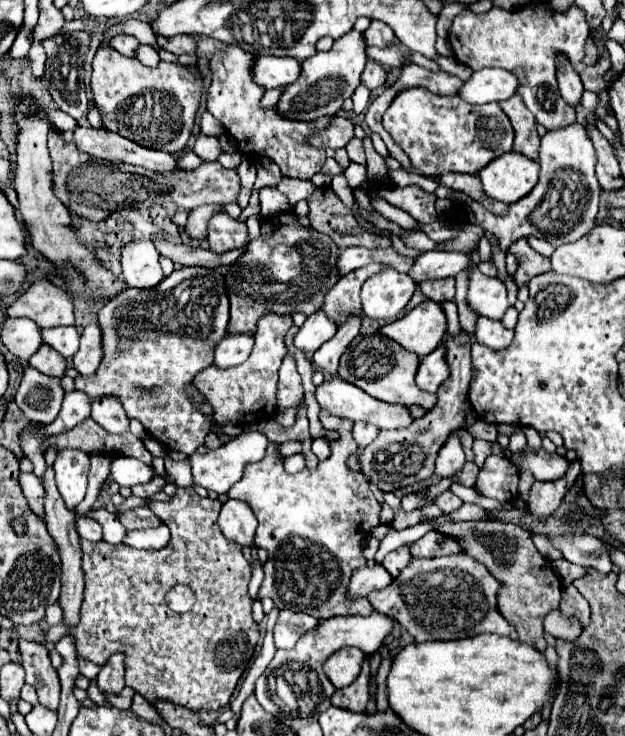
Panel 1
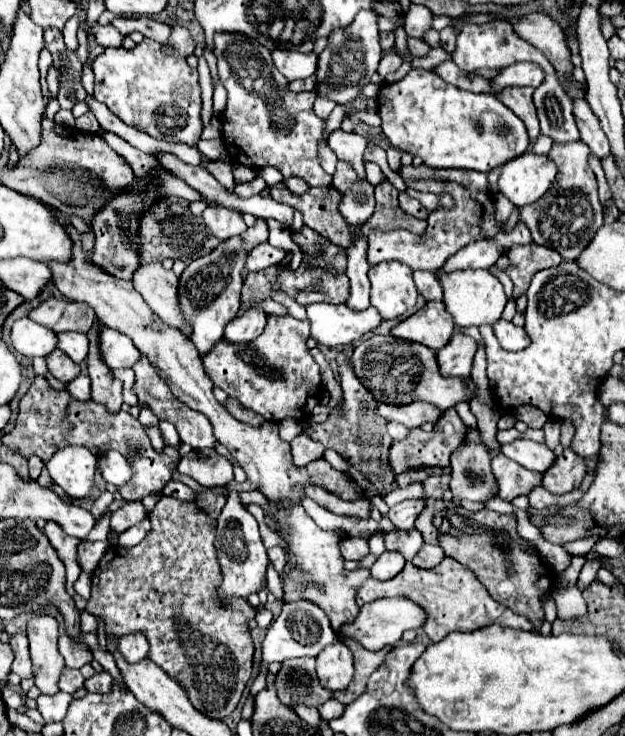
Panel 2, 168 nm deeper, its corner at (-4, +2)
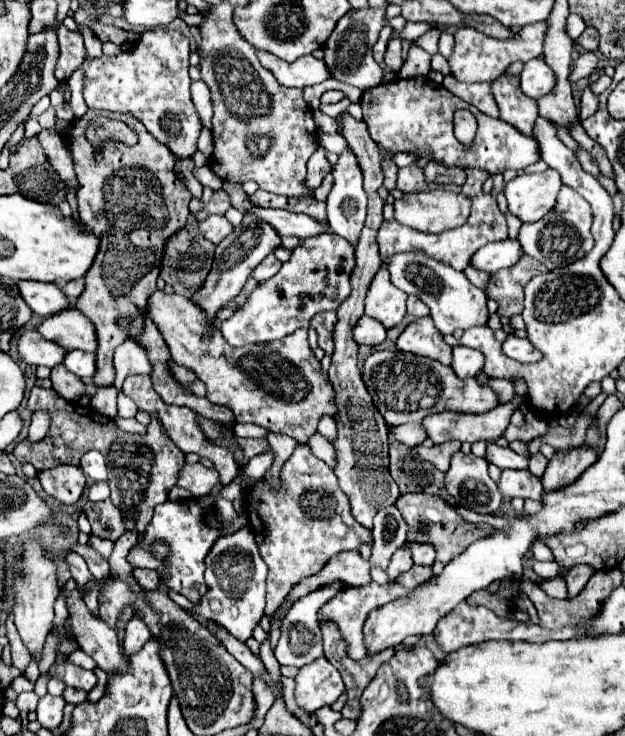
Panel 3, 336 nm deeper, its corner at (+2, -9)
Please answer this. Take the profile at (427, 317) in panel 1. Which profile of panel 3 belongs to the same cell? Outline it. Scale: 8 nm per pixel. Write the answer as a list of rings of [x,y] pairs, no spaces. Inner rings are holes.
[[[430,317],[414,319],[402,331],[396,345],[400,351],[406,351],[406,353],[430,357],[430,359],[436,359],[444,365],[452,363],[452,347],[444,341],[440,331],[436,331]]]

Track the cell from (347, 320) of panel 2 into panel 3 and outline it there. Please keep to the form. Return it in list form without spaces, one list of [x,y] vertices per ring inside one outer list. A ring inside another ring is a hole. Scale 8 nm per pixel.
[[[364,315],[354,327],[354,339],[358,345],[380,345],[386,339],[386,327],[380,321]]]

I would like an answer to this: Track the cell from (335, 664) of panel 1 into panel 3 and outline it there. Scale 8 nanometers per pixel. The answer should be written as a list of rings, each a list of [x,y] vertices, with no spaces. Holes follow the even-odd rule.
[[[320,657],[314,663],[300,667],[294,681],[296,705],[308,713],[314,713],[324,705],[332,705],[344,693],[344,681],[340,677],[340,671],[326,657]]]

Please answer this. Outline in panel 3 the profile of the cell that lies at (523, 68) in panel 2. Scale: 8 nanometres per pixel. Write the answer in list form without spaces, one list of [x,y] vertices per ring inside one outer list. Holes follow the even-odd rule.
[[[532,59],[520,73],[520,87],[528,97],[540,99],[556,87],[556,75],[542,59]]]

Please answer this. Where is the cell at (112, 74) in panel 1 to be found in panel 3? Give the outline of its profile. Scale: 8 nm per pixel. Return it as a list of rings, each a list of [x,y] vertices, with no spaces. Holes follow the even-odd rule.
[[[148,29],[116,57],[84,63],[84,101],[90,109],[132,113],[176,157],[192,157],[202,121],[190,99],[190,41],[172,29]]]

